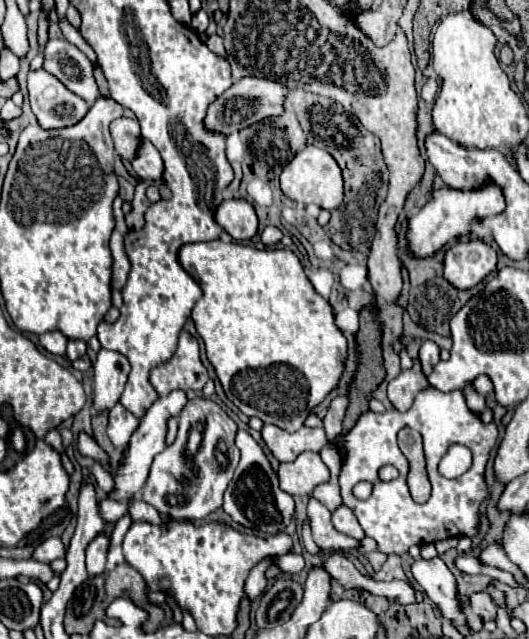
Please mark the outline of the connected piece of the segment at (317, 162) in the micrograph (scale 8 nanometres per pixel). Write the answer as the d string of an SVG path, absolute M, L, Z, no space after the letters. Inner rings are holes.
M307 145L301 153L297 153L297 157L289 165L285 165L285 169L281 173L281 189L293 201L299 201L305 205L313 203L327 211L333 211L343 203L341 169L339 169L337 161L325 149L319 149L315 145Z

